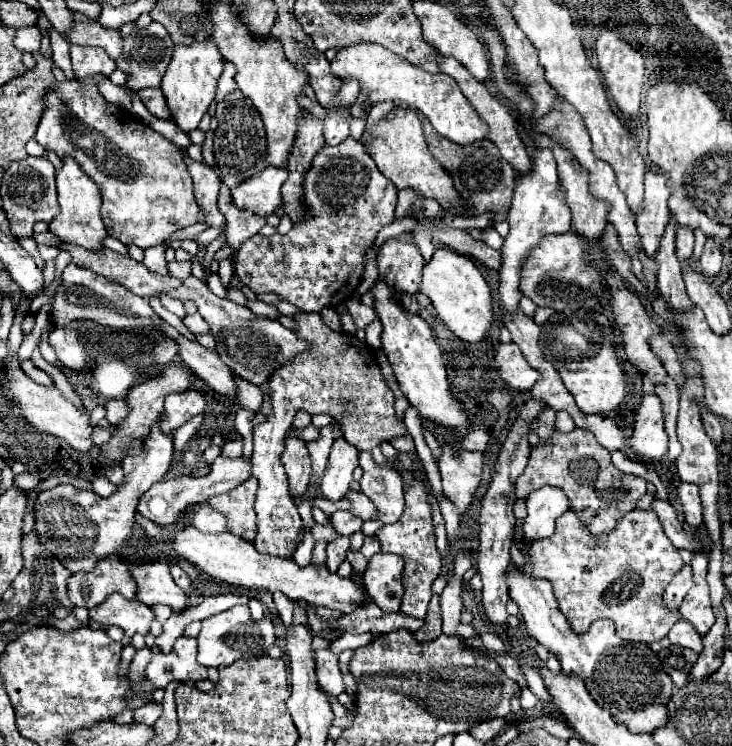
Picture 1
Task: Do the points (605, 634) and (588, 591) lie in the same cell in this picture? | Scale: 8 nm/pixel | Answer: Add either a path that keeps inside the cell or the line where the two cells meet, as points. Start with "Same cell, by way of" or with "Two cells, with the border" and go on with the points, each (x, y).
Two cells, with the border (550, 583), (559, 609), (567, 618), (571, 629), (575, 633), (586, 633), (595, 621), (609, 618), (614, 621), (616, 634), (621, 639), (644, 643)

